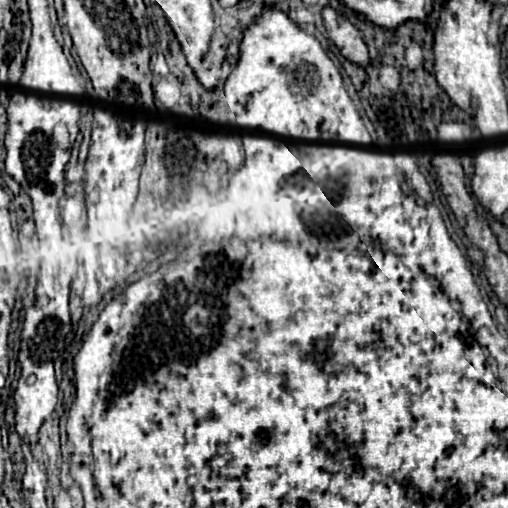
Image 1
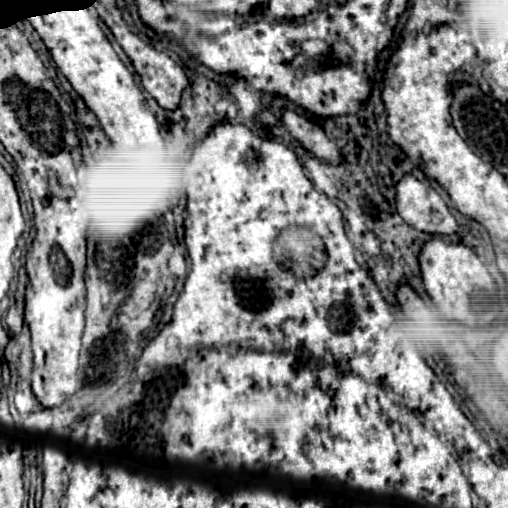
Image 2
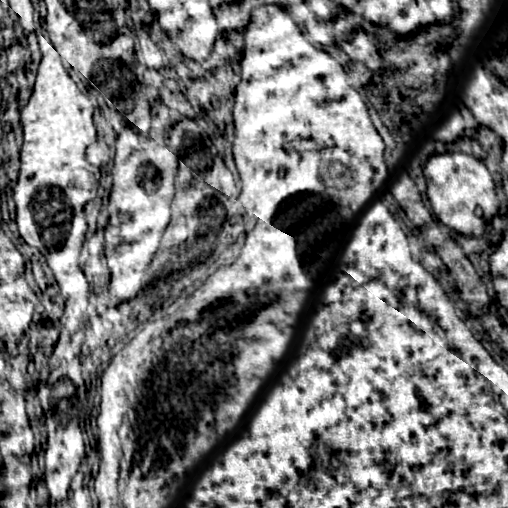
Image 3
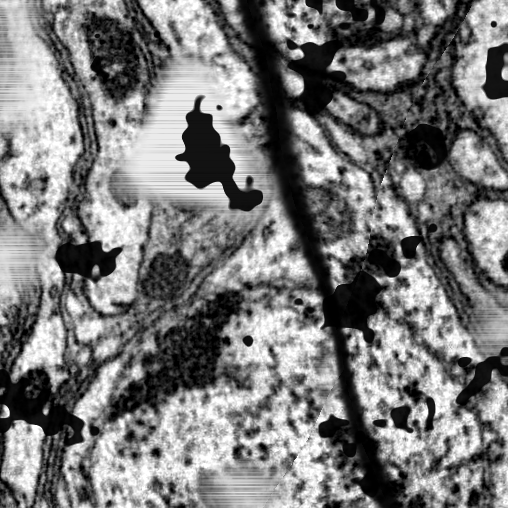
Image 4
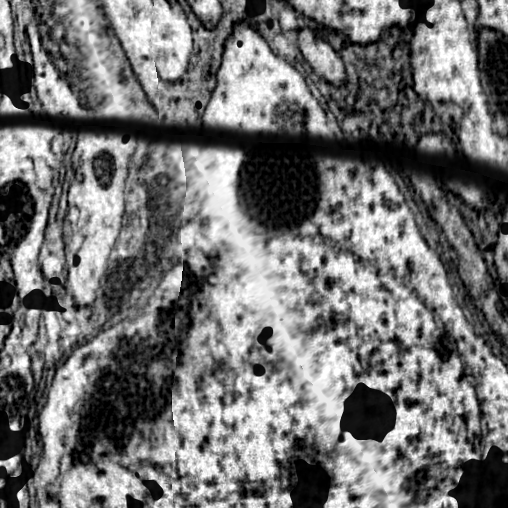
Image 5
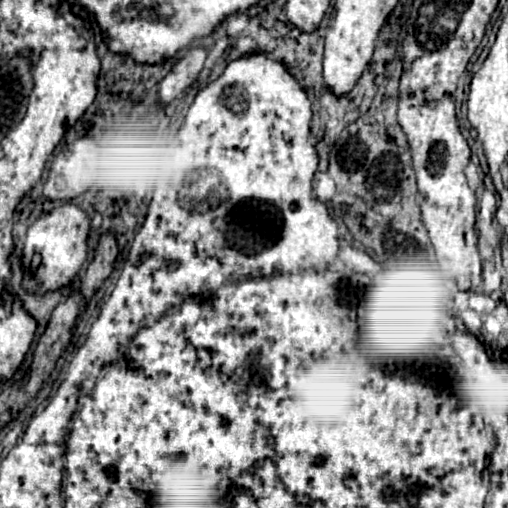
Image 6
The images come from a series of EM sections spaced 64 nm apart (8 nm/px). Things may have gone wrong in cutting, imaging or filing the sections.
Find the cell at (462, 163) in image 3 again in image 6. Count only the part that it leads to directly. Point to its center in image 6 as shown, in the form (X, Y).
(60, 237)

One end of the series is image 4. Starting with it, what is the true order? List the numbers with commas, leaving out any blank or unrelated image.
4, 2, 6, 1, 5, 3

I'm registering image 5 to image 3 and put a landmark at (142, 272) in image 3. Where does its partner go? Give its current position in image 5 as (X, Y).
(99, 269)

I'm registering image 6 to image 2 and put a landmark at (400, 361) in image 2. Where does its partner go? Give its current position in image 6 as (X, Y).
(119, 317)

